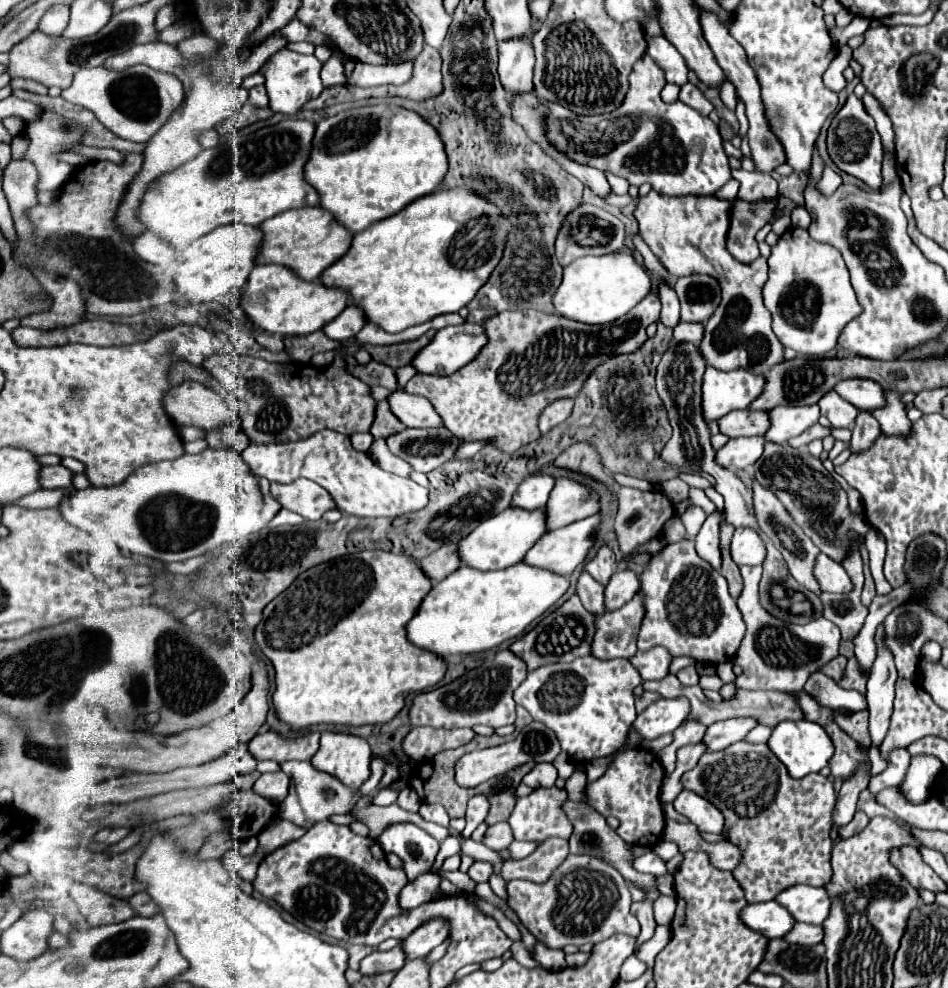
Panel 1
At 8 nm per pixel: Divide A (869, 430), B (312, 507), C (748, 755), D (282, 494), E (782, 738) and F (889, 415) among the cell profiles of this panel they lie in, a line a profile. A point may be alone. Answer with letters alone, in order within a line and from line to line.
A
B D
C
E
F

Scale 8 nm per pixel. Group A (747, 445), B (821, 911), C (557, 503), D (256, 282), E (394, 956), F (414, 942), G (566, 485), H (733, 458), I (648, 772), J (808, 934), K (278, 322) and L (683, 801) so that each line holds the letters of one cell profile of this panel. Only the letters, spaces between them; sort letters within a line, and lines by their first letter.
A H
B
C G
D K
E
F
I
J
L

